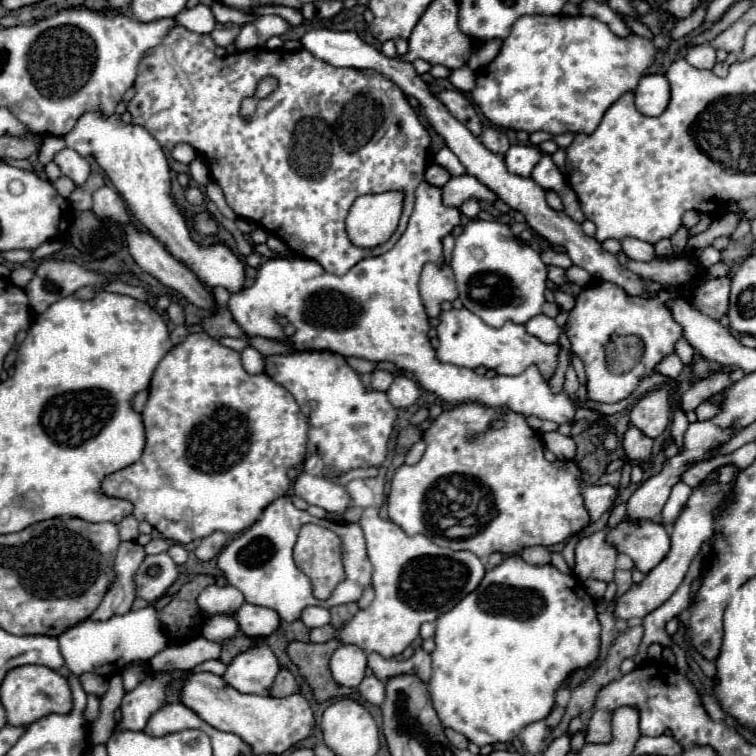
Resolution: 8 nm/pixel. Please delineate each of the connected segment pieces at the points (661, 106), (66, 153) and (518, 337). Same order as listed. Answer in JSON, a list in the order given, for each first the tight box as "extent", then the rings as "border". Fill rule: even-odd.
[{"extent":[634,75,670,117],"border":[[[644,75],[634,95],[636,95],[636,109],[642,115],[658,117],[668,107],[670,85],[664,75]]]},{"extent":[54,149,90,185],"border":[[[62,149],[54,155],[54,163],[60,167],[62,175],[70,177],[76,185],[84,185],[90,175],[90,165],[74,149]]]},{"extent":[436,309,560,381],"border":[[[468,309],[444,311],[440,315],[438,339],[440,339],[440,345],[436,349],[438,361],[458,365],[458,367],[468,367],[468,369],[486,367],[486,369],[496,371],[498,375],[518,375],[520,369],[526,369],[528,365],[536,365],[544,381],[550,381],[558,367],[560,345],[556,343],[546,345],[538,337],[530,335],[524,325],[518,325],[512,321],[508,321],[500,329],[494,329]]]}]

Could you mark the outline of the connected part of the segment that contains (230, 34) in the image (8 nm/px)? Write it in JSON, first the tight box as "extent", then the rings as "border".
{"extent":[210,25,240,47],"border":[[[234,25],[234,27],[230,27],[230,29],[226,29],[226,27],[222,27],[222,29],[214,29],[214,31],[210,33],[210,37],[214,39],[216,45],[226,47],[228,43],[234,41],[234,37],[236,37],[238,33],[240,33],[240,25]]]}

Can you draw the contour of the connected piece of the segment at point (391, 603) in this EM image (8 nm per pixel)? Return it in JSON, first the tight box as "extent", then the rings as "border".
{"extent":[310,507,486,659],"border":[[[376,507],[364,509],[358,525],[362,527],[364,537],[366,537],[366,549],[368,549],[370,563],[380,573],[380,581],[372,581],[372,585],[376,587],[376,597],[374,597],[374,601],[366,609],[360,609],[340,629],[336,629],[334,625],[324,625],[324,627],[312,629],[310,631],[310,643],[326,643],[326,641],[338,637],[338,641],[342,641],[344,645],[352,643],[352,645],[362,647],[366,653],[380,653],[382,657],[390,659],[390,657],[400,655],[418,637],[420,625],[424,621],[436,621],[442,613],[450,611],[468,593],[472,593],[480,585],[480,581],[484,579],[486,569],[484,569],[482,561],[474,553],[470,553],[470,551],[452,551],[452,549],[440,547],[434,541],[430,541],[426,535],[414,535],[414,537],[406,535],[392,521],[380,519]]]}

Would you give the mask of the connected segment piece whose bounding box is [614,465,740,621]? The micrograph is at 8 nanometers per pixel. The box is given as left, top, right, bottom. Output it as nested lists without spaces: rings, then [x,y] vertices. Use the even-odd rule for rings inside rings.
[[[724,465],[720,467],[720,477],[718,477],[718,483],[712,483],[712,485],[706,485],[706,487],[694,487],[688,503],[686,503],[686,509],[680,513],[680,517],[676,519],[674,523],[674,529],[672,529],[672,549],[670,553],[666,555],[666,559],[654,567],[646,579],[638,585],[632,585],[622,597],[616,599],[616,607],[614,607],[614,617],[616,619],[622,619],[622,621],[630,621],[630,619],[644,619],[648,613],[652,613],[654,609],[658,609],[662,603],[666,603],[670,599],[670,595],[682,585],[684,581],[684,575],[688,571],[688,565],[692,561],[692,557],[698,553],[700,545],[704,541],[708,541],[712,535],[714,535],[714,519],[712,519],[712,509],[718,505],[722,493],[726,493],[730,489],[730,479],[740,473],[738,467],[734,465]]]

